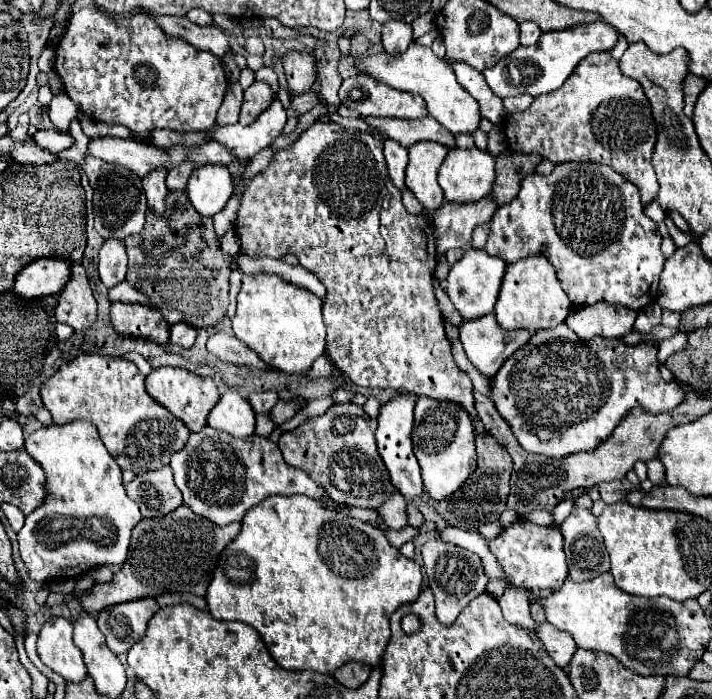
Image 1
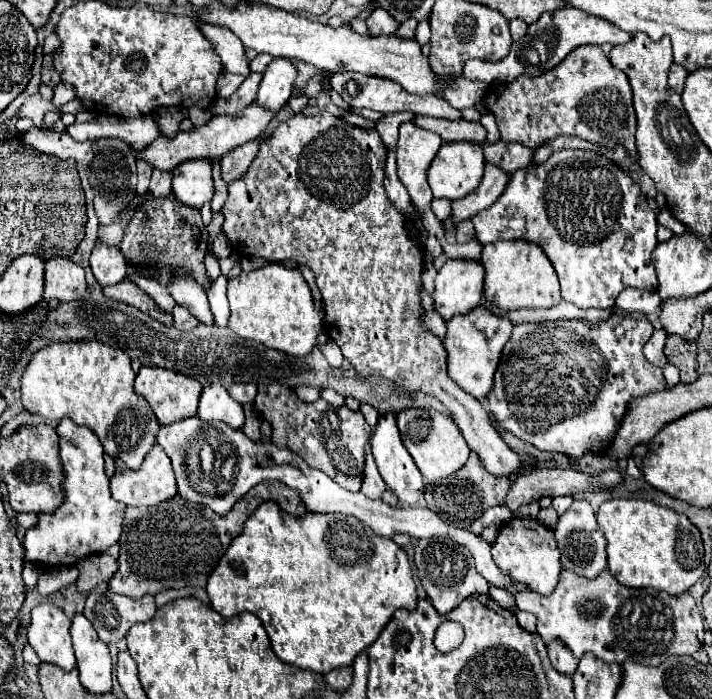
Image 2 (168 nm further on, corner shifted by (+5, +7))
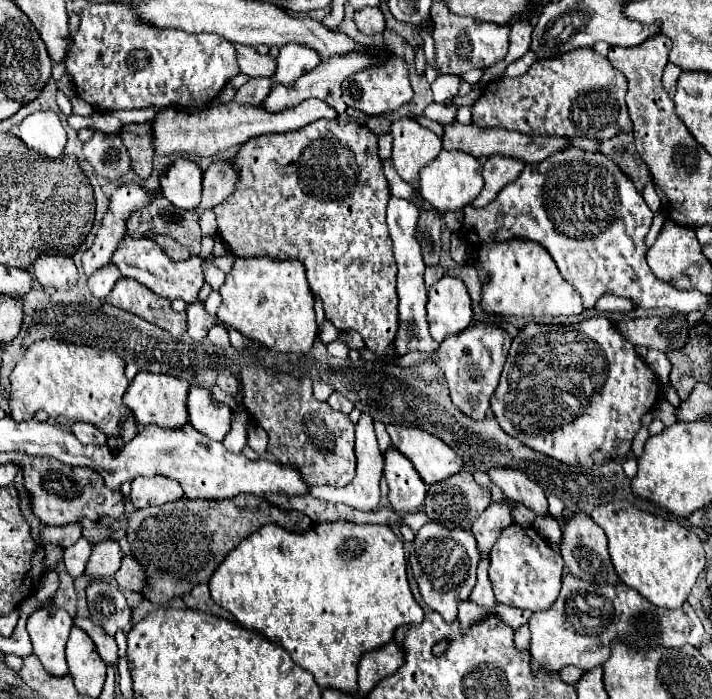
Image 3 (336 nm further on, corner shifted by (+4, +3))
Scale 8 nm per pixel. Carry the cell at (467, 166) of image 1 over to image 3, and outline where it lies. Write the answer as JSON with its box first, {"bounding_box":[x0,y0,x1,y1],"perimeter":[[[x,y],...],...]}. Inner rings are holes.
{"bounding_box":[419,151,483,213],"perimeter":[[[441,151],[435,161],[427,167],[421,169],[421,181],[419,181],[419,193],[421,197],[437,211],[447,213],[447,211],[459,211],[483,189],[483,177],[481,177],[481,163],[463,151]]]}

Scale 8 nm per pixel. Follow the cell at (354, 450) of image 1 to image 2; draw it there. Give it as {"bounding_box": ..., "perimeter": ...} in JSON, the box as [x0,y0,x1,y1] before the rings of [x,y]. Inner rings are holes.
{"bounding_box":[254,383,370,491],"perimeter":[[[278,383],[258,387],[254,399],[256,409],[272,425],[272,441],[278,447],[298,453],[310,467],[324,471],[330,479],[348,491],[360,491],[362,469],[366,463],[366,441],[370,441],[370,425],[360,411],[350,411],[346,405],[332,407],[324,399],[314,403],[302,403],[292,389]]]}

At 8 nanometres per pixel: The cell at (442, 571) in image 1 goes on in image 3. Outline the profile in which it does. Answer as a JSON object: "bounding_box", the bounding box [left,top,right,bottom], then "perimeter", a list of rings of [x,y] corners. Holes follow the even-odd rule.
{"bounding_box":[409,521,479,623],"perimeter":[[[427,521],[415,535],[409,563],[425,605],[437,611],[447,623],[453,623],[457,619],[457,603],[467,599],[475,587],[475,569],[479,565],[475,537],[465,529],[445,529],[435,521]]]}

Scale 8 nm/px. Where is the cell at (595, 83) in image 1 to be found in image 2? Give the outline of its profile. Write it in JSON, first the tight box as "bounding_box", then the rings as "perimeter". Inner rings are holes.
{"bounding_box":[486,45,638,161],"perimeter":[[[598,45],[574,49],[562,65],[542,77],[522,75],[504,87],[488,87],[486,105],[496,117],[502,141],[536,149],[558,135],[574,135],[606,149],[622,145],[638,161],[636,113],[628,77],[612,67]]]}

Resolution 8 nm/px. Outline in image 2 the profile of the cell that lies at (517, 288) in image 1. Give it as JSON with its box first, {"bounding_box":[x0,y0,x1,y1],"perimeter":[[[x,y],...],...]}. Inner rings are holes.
{"bounding_box":[482,239,562,309],"perimeter":[[[524,239],[498,241],[482,249],[482,263],[486,269],[484,277],[484,299],[494,303],[498,309],[548,309],[562,301],[556,271],[546,253]]]}

